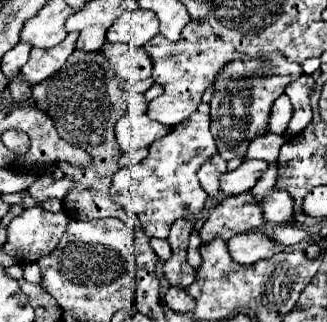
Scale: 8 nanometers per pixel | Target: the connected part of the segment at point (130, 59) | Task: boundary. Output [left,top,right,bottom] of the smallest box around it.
[99,42,151,80]

